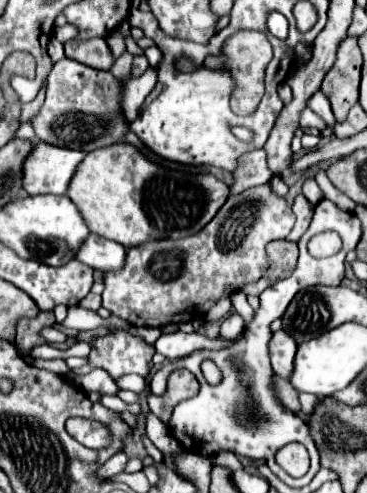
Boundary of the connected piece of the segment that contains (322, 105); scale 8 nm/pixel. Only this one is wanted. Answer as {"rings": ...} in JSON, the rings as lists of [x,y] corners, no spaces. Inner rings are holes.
{"rings":[[[317,91],[317,93],[309,99],[307,107],[313,107],[313,111],[327,121],[327,127],[333,127],[333,125],[335,125],[335,117],[333,117],[333,111],[331,111],[331,103],[329,103],[329,99],[325,97],[323,91]]]}

